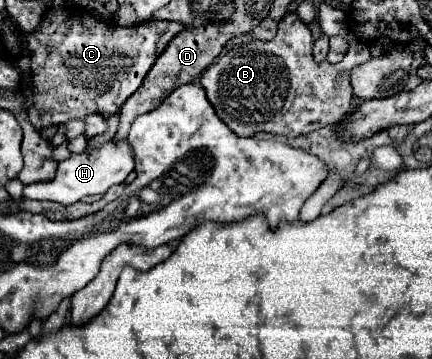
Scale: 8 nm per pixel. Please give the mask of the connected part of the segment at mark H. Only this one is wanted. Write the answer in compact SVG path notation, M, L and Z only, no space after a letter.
M109 139L97 149L89 149L89 145L87 145L83 153L73 153L69 159L59 161L55 179L27 185L23 189L23 197L55 201L59 205L73 205L87 195L103 195L111 185L123 183L133 169L135 169L135 155L131 151L129 141L127 139Z

